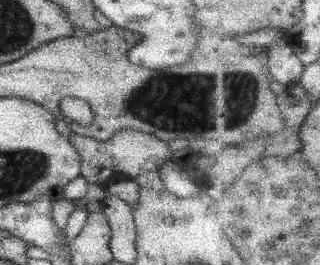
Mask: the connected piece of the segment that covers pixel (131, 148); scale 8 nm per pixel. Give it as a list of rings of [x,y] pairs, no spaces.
[[[119,129],[107,141],[93,140],[71,132],[68,141],[77,151],[80,160],[80,176],[89,184],[101,184],[113,174],[124,174],[130,180],[140,180],[141,173],[157,171],[167,160],[167,144],[155,136],[133,130]]]

